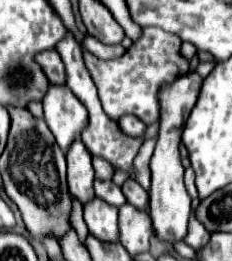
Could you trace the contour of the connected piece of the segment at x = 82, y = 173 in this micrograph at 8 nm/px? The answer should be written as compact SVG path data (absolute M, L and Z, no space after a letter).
M75 141L67 151L67 179L71 195L77 197L83 205L95 199L95 169L91 163L91 153L81 141Z

